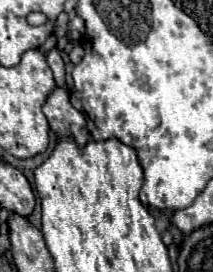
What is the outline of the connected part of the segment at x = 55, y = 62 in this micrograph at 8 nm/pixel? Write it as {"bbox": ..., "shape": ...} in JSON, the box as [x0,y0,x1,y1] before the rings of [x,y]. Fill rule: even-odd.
{"bbox":[46,47,68,90],"shape":[[[56,47],[53,48],[46,55],[46,60],[53,72],[56,84],[68,90],[68,87],[64,79],[65,78],[65,71],[64,71],[65,65],[61,57],[61,52]]]}

